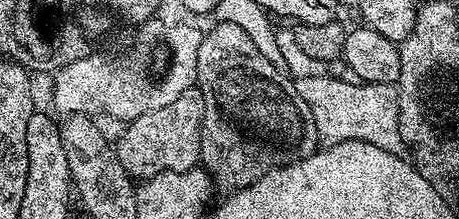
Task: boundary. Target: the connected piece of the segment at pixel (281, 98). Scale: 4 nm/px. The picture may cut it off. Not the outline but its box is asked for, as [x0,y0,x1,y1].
[195,22,318,186]

